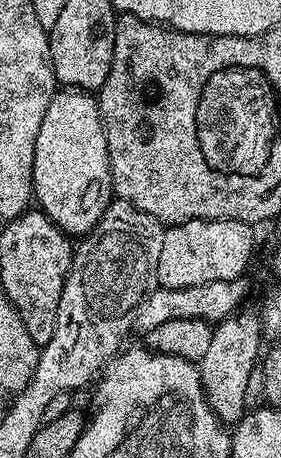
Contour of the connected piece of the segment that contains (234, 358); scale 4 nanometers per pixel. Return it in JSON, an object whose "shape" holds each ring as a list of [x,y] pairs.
{"shape":[[[237,310],[235,315],[227,315],[213,326],[210,346],[206,354],[198,360],[204,396],[208,398],[208,404],[225,425],[235,425],[244,418],[246,385],[250,373],[258,366],[258,360],[262,355],[262,320],[259,314],[252,312],[251,315],[244,310]]]}

